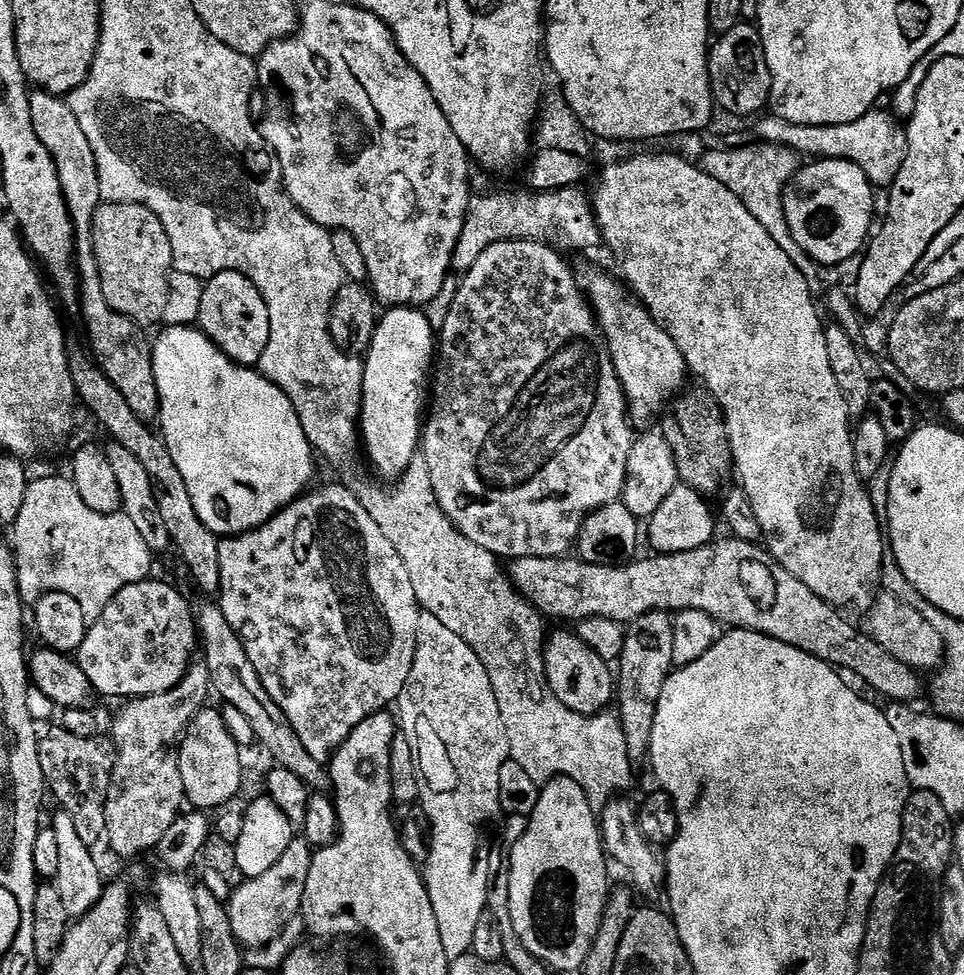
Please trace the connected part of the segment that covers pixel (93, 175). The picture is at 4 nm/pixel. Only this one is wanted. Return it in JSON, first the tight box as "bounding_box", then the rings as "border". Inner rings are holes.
{"bounding_box":[28,90,160,422],"border":[[[36,90],[29,95],[28,101],[34,134],[42,138],[42,146],[46,146],[46,150],[52,155],[52,161],[58,170],[58,182],[62,186],[62,194],[68,207],[68,217],[72,219],[72,229],[76,235],[76,272],[80,275],[78,313],[84,319],[84,328],[88,331],[91,355],[106,374],[106,378],[110,378],[118,394],[126,398],[130,410],[134,410],[138,419],[145,422],[155,421],[160,415],[160,395],[154,378],[152,344],[144,337],[145,329],[130,318],[118,314],[112,309],[110,302],[106,302],[106,294],[102,294],[102,278],[92,237],[92,219],[102,203],[94,150],[90,150],[86,133],[82,126],[78,126],[78,118],[74,118],[74,110],[70,110],[67,99]]]}

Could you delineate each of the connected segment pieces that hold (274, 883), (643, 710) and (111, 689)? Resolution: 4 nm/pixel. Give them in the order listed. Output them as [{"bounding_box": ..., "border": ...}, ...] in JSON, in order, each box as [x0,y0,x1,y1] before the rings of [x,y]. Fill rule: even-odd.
[{"bounding_box":[226,838,313,949],"border":[[[294,838],[286,846],[286,854],[266,870],[266,874],[243,881],[240,889],[233,891],[226,901],[230,926],[234,938],[245,949],[260,948],[268,944],[292,919],[300,916],[302,898],[306,894],[306,874],[310,874],[313,845],[303,838]]]},{"bounding_box":[618,612,674,762],"border":[[[651,612],[633,620],[624,633],[624,645],[618,661],[618,727],[625,732],[626,748],[632,762],[649,759],[650,734],[654,734],[658,698],[662,698],[662,686],[666,686],[674,671],[673,623],[669,613]]]},{"bounding_box":[74,578,198,696],"border":[[[149,578],[123,588],[102,610],[102,614],[88,625],[88,633],[74,659],[85,671],[95,691],[104,696],[153,696],[162,694],[187,674],[198,652],[198,633],[194,621],[194,610],[172,584],[163,584],[157,578]]]}]

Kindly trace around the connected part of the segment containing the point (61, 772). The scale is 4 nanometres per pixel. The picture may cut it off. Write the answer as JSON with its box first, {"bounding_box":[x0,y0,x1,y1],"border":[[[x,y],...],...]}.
{"bounding_box":[39,726,115,848],"border":[[[56,726],[39,739],[39,762],[45,785],[60,802],[59,807],[70,814],[78,838],[89,848],[101,843],[107,835],[105,803],[115,768],[115,745],[109,739],[101,738],[80,738],[63,726]]]}

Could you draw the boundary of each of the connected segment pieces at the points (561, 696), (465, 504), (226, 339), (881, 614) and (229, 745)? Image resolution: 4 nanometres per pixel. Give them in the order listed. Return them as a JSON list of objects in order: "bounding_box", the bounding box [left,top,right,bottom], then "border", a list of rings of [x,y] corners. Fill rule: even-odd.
[{"bounding_box":[544,631,614,716],"border":[[[575,631],[556,632],[547,637],[544,646],[545,658],[545,674],[548,679],[550,690],[557,696],[558,701],[578,715],[594,716],[605,711],[604,708],[608,703],[614,700],[614,672],[610,669],[609,661],[603,660],[598,654],[594,654],[594,650],[590,650],[590,646],[586,646],[586,642],[582,642],[577,638]]]},{"bounding_box":[422,240,634,558],"border":[[[538,240],[494,242],[494,246],[482,250],[474,266],[463,273],[456,297],[447,305],[444,325],[438,328],[438,363],[430,388],[430,411],[422,428],[422,462],[428,468],[436,500],[453,526],[470,542],[482,550],[490,550],[498,558],[563,557],[567,553],[564,551],[579,541],[580,528],[587,516],[623,497],[628,477],[628,459],[634,439],[634,428],[628,418],[628,400],[614,370],[607,343],[596,344],[596,336],[598,340],[601,335],[600,326],[582,291],[581,281],[560,256],[563,255],[557,249]]]},{"bounding_box":[198,272,270,366],"border":[[[220,272],[204,285],[198,327],[233,362],[256,366],[262,350],[266,350],[266,342],[270,342],[270,310],[250,278],[237,272]]]},{"bounding_box":[866,594,946,674],"border":[[[880,594],[875,597],[867,616],[866,631],[868,635],[899,664],[910,666],[921,674],[931,673],[943,665],[946,657],[942,634],[938,634],[938,630],[934,630],[934,626],[930,626],[930,622],[919,607],[916,609],[914,605],[907,604],[906,601],[899,600],[896,596]]]},{"bounding_box":[180,706,242,810],"border":[[[206,706],[192,719],[180,741],[180,769],[182,786],[187,803],[196,810],[211,810],[228,804],[240,792],[242,749],[234,742],[230,730],[226,730],[224,717],[212,706]]]}]

